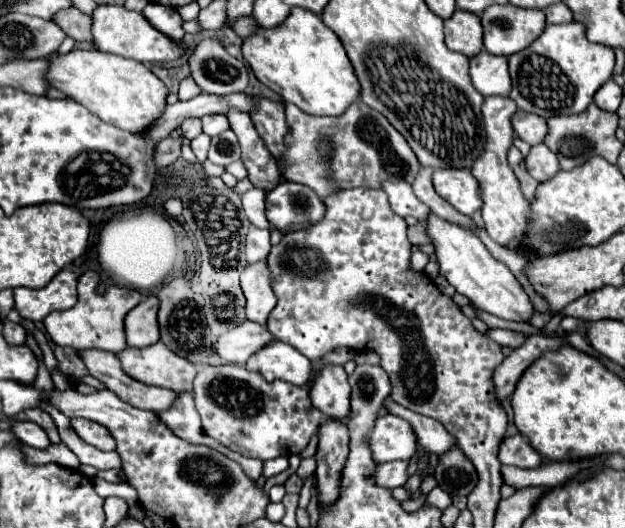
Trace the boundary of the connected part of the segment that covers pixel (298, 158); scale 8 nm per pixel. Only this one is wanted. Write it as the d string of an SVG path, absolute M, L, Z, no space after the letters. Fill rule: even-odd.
M363 101L351 105L339 117L313 117L301 111L297 105L285 105L289 135L285 137L287 151L283 159L283 177L295 183L303 183L311 187L321 199L331 195L337 189L353 189L353 187L369 187L381 189L383 181L407 181L413 183L417 169L421 169L413 149L407 141L397 133L397 129L375 109L369 109ZM329 123L337 125L329 131ZM321 135L329 135L333 141L333 159L331 163L321 163L317 153L317 141Z

